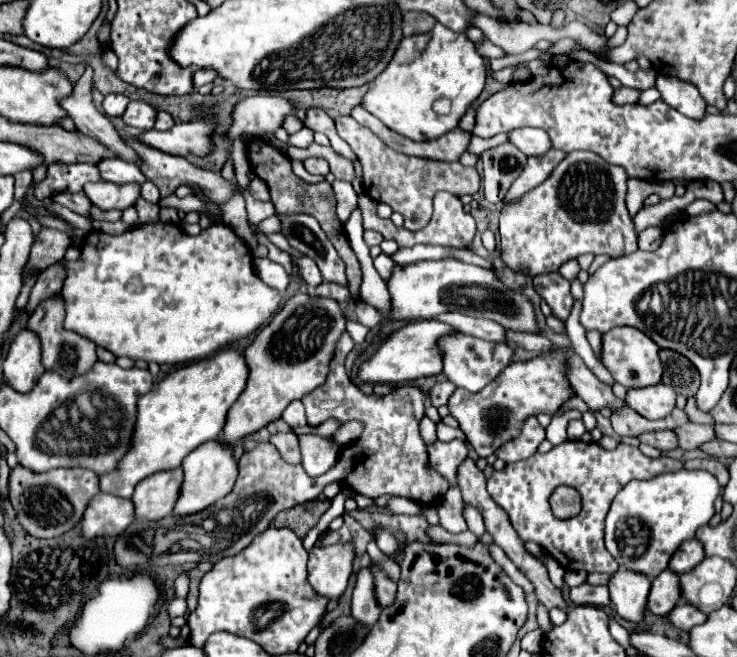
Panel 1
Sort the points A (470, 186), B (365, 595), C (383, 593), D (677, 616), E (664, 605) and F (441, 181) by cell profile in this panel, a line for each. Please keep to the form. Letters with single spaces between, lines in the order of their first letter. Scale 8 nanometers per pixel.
A F
B
C
D
E

